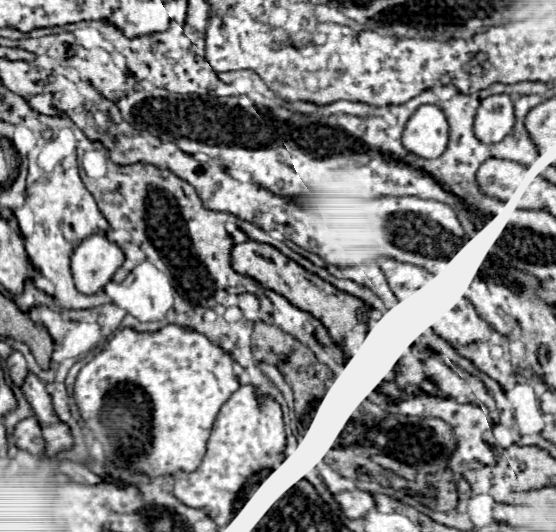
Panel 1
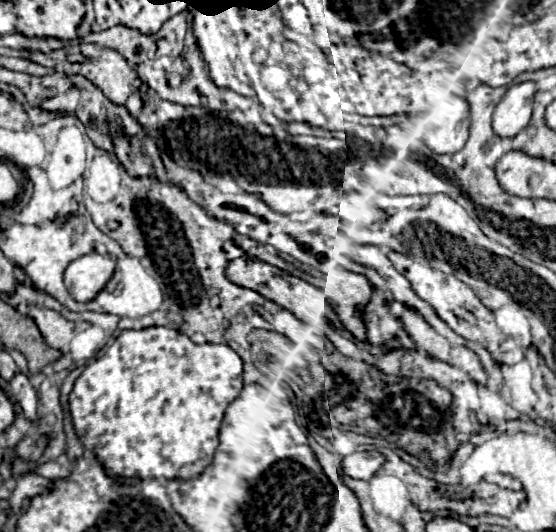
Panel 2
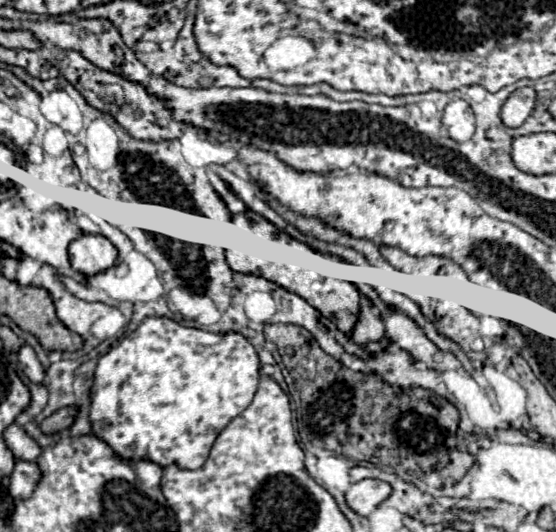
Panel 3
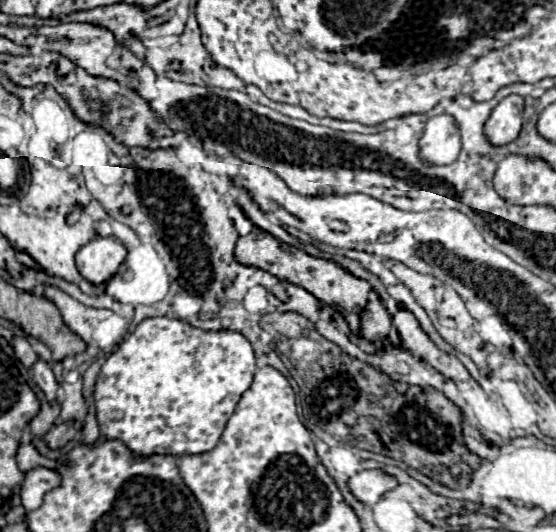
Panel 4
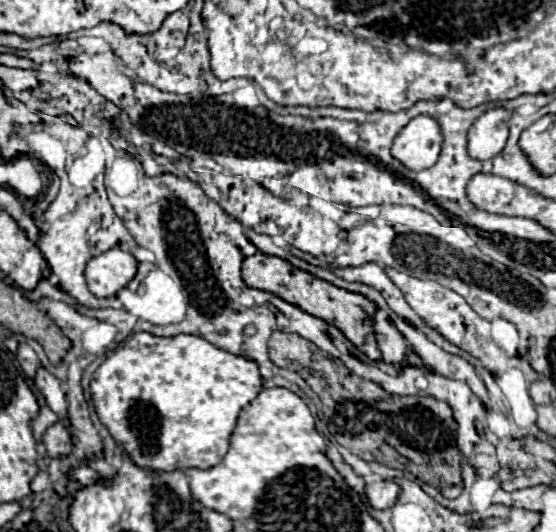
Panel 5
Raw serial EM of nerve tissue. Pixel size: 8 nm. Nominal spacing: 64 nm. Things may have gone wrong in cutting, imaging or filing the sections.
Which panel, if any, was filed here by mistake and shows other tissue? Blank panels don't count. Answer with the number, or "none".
none

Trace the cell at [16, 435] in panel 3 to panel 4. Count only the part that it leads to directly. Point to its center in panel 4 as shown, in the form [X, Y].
[29, 456]

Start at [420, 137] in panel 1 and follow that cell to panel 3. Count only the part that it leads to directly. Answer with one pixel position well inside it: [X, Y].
[458, 121]

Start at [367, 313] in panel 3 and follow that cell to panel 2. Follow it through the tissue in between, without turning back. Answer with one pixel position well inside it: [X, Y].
[382, 327]

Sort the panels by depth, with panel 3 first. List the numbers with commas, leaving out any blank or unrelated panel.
3, 4, 2, 5, 1

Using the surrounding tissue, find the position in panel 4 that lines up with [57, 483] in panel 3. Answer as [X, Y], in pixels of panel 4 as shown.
[66, 487]

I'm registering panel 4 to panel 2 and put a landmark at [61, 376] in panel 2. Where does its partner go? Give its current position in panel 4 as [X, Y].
[83, 370]

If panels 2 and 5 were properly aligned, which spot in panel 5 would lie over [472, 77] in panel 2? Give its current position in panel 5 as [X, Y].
[452, 93]

